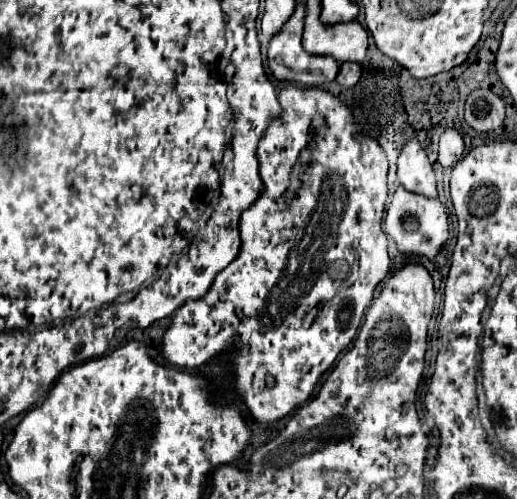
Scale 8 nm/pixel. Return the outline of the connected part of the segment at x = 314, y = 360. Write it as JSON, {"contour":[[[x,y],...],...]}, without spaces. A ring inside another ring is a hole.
{"contour":[[[289,84],[279,90],[279,104],[281,104],[279,118],[271,120],[271,124],[267,126],[267,130],[257,146],[257,160],[259,160],[259,174],[263,180],[263,190],[261,190],[261,196],[257,198],[257,202],[249,210],[245,210],[239,218],[241,252],[225,270],[221,270],[215,276],[215,282],[211,284],[209,292],[203,298],[187,300],[181,308],[177,308],[173,322],[165,330],[165,344],[161,348],[161,356],[169,364],[181,366],[181,368],[197,368],[197,366],[207,364],[209,360],[213,360],[215,356],[219,356],[223,352],[235,350],[235,358],[231,360],[231,366],[235,368],[233,390],[235,390],[237,398],[241,398],[241,402],[247,404],[249,414],[257,422],[281,420],[283,416],[287,416],[293,408],[301,406],[311,396],[311,392],[317,386],[323,372],[327,372],[333,366],[339,352],[345,350],[351,344],[351,340],[356,337],[363,314],[365,314],[365,308],[369,308],[369,304],[371,304],[375,286],[389,272],[387,236],[381,228],[387,201],[387,168],[389,168],[385,150],[379,146],[379,142],[375,138],[359,136],[361,130],[353,118],[349,104],[323,88],[301,88],[301,86]]]}

